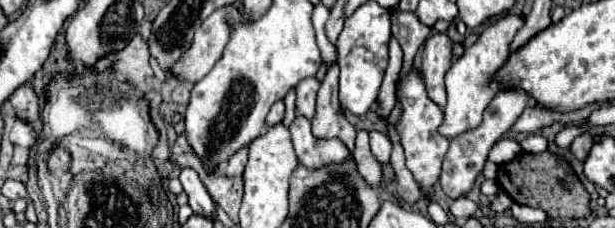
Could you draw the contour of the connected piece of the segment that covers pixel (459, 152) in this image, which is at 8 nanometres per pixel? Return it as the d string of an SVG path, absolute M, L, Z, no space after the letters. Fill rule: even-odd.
M499 90L495 94L495 98L491 100L491 104L485 108L485 114L483 114L483 122L469 130L469 132L463 132L459 136L455 136L451 140L451 146L445 154L445 160L443 160L443 170L441 170L441 188L447 196L451 198L459 198L459 196L465 196L473 184L475 184L475 178L481 174L483 170L483 164L487 160L487 154L489 150L493 148L493 144L515 124L515 120L521 116L521 112L525 110L527 106L527 96L521 96L521 92L505 92L505 90Z

